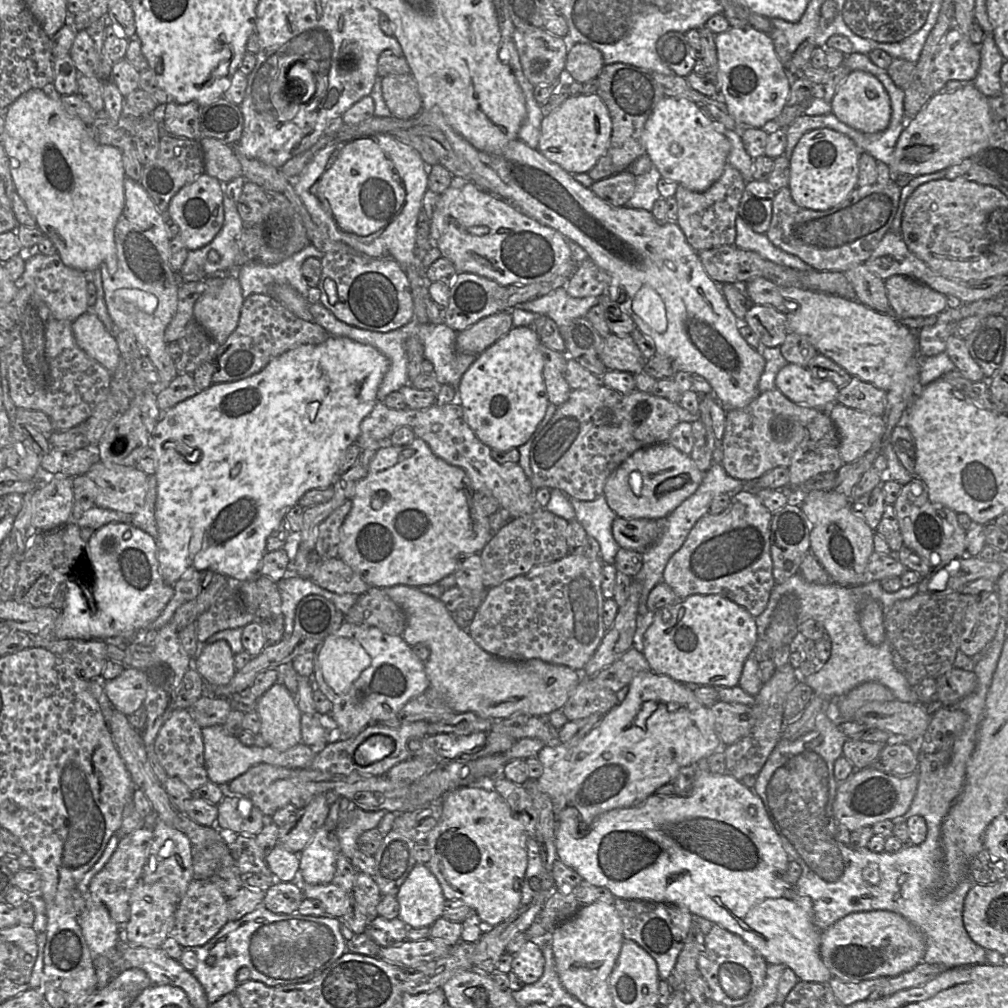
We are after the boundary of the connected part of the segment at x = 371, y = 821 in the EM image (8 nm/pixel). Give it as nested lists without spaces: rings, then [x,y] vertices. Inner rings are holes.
[[[351,804],[348,809],[341,811],[336,827],[336,834],[341,852],[351,860],[358,848],[359,836],[367,830],[376,828],[385,816],[386,810],[364,811]]]

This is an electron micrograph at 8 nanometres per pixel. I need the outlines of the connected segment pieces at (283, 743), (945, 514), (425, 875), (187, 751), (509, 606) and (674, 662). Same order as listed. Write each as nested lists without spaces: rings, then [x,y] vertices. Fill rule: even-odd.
[[[276,682],[258,700],[261,726],[257,735],[265,745],[284,751],[301,743],[301,714],[295,697]]]
[[[918,476],[903,485],[899,497],[893,504],[899,521],[904,545],[924,558],[930,568],[941,569],[952,560],[965,557],[966,530],[957,520],[957,513],[943,504],[929,500],[925,483]]]
[[[417,863],[414,866],[396,897],[400,905],[399,918],[410,928],[431,927],[442,917],[446,899],[438,879],[426,864]]]
[[[174,709],[161,726],[152,745],[160,764],[168,776],[176,777],[195,793],[209,779],[205,767],[202,728],[187,709]]]
[[[568,554],[487,589],[468,633],[483,650],[498,658],[537,658],[581,672],[606,633],[601,590],[604,564],[601,558]]]
[[[691,595],[677,604],[668,605],[657,610],[649,618],[649,626],[643,636],[643,655],[647,660],[651,671],[658,675],[669,676],[673,680],[683,684],[697,684],[700,686],[728,687],[732,688],[739,684],[742,669],[747,658],[752,655],[757,642],[757,626],[753,617],[744,607],[720,595]]]

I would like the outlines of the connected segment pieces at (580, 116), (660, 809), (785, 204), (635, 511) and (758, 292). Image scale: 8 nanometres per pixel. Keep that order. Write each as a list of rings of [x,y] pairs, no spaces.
[[[597,93],[570,96],[543,117],[538,151],[550,162],[572,174],[589,172],[607,151],[612,133],[609,111]]]
[[[696,766],[693,791],[688,797],[650,795],[644,802],[634,807],[618,808],[601,814],[593,823],[587,835],[574,838],[568,831],[568,823],[559,822],[556,827],[557,858],[573,868],[589,883],[606,887],[616,898],[644,900],[674,904],[687,909],[694,917],[703,917],[724,929],[740,936],[755,949],[768,964],[783,964],[796,974],[799,980],[807,982],[828,983],[832,978],[829,969],[820,956],[821,930],[813,921],[813,905],[806,895],[798,893],[795,885],[786,882],[786,873],[790,857],[784,850],[780,836],[776,831],[761,798],[753,789],[729,774],[714,774],[701,771]]]
[[[895,182],[888,185],[857,187],[839,205],[825,211],[798,206],[790,189],[783,187],[775,193],[772,219],[766,235],[779,249],[799,257],[817,271],[846,272],[863,264],[890,231],[896,216],[901,187]]]
[[[668,442],[635,451],[608,477],[603,495],[624,519],[664,519],[699,487],[704,477],[694,461]]]
[[[765,278],[747,281],[745,292],[753,304],[772,306],[785,315],[798,308],[795,301],[781,295],[779,286]]]

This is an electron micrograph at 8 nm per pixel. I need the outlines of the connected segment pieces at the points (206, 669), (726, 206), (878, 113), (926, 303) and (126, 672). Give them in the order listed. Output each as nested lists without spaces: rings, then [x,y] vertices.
[[[226,640],[204,646],[193,659],[193,667],[210,686],[224,686],[235,675],[234,653]]]
[[[729,163],[726,164],[721,177],[705,192],[693,192],[678,185],[675,194],[678,206],[676,224],[696,252],[734,244],[735,222],[745,185],[740,172]]]
[[[851,71],[839,86],[831,101],[831,113],[838,120],[862,133],[884,131],[891,119],[891,104],[888,93],[882,83],[872,74],[864,71]]]
[[[902,275],[885,280],[891,312],[898,318],[927,317],[947,308],[946,295]]]
[[[125,667],[119,676],[102,681],[102,685],[112,706],[126,716],[143,705],[147,679],[142,669]]]

